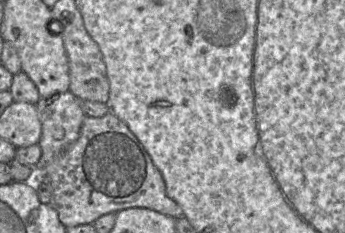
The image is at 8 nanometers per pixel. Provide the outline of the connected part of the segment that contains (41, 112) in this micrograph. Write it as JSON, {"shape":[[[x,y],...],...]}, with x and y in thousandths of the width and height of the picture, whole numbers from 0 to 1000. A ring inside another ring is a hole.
{"shape":[[[200,391],[159,403],[145,421],[113,425],[104,459],[122,541],[119,592],[113,605],[122,674],[113,704],[93,717],[93,751],[70,777],[78,794],[90,794],[93,777],[130,760],[130,721],[226,597],[235,541],[249,502],[235,464],[235,433],[232,421]]]}

